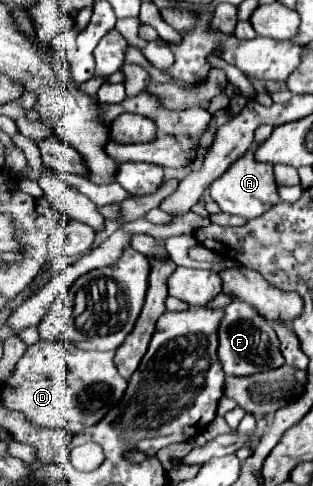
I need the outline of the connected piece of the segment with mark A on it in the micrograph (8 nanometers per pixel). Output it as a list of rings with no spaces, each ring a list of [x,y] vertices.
[[[255,144],[253,148],[249,148],[239,160],[235,160],[221,178],[217,178],[211,186],[209,186],[209,194],[211,198],[219,204],[219,208],[227,214],[235,214],[235,216],[243,216],[247,220],[261,216],[267,208],[271,208],[275,202],[279,202],[277,196],[277,184],[273,178],[273,164],[269,162],[257,162],[255,160],[255,150],[259,144]]]

